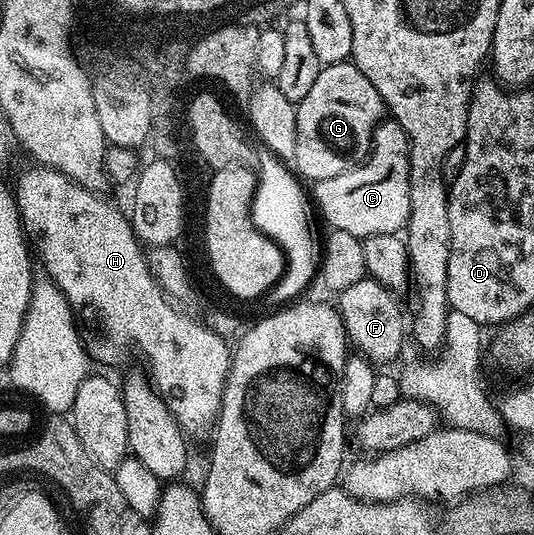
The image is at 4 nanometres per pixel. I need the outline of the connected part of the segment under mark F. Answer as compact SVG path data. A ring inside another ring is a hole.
M372 278L347 286L336 297L335 307L341 313L350 345L374 366L391 363L400 354L405 340L407 344L407 320L401 317L401 304L397 300L400 299L394 293Z

